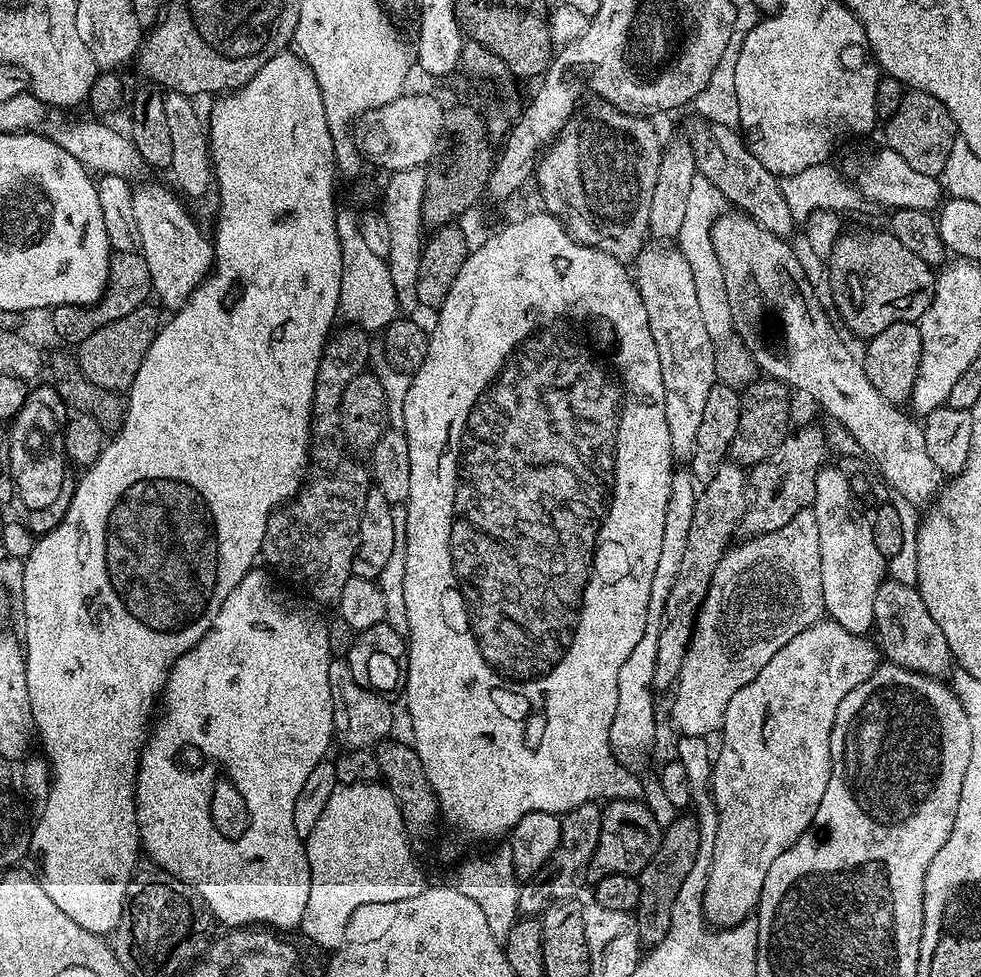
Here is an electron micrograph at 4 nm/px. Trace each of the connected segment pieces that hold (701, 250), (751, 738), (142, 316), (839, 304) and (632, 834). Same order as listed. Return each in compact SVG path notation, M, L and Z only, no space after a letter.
M697 174L691 183L691 191L687 197L686 214L683 216L681 232L678 237L680 253L690 262L690 271L694 274L694 287L698 298L698 307L702 313L702 323L706 325L706 334L710 334L713 342L722 342L727 339L726 330L733 329L730 298L726 294L726 278L722 274L722 266L718 262L718 254L714 252L712 241L712 224L721 212L725 211L724 196L710 182L710 178Z
M821 618L802 634L794 634L762 670L726 706L720 753L712 761L712 801L716 804L718 832L704 891L704 919L717 929L732 928L749 919L760 901L762 882L778 854L786 854L812 824L826 782L830 782L830 734L838 706L854 686L862 686L882 663L882 653L867 635L859 636L834 622Z
M146 302L138 306L138 310L130 310L126 318L118 318L118 322L102 326L102 330L94 330L94 334L83 340L74 352L82 374L86 374L94 386L127 393L134 382L134 374L138 374L138 366L142 366L142 358L146 358L146 350L150 350L150 342L154 342L156 333L160 331L161 323L162 317L151 308L151 303Z
M888 230L841 235L830 250L826 265L832 304L841 322L864 342L882 334L894 322L919 321L934 298L937 273L933 265L922 262Z
M610 800L602 808L602 830L598 834L598 846L590 858L588 879L595 882L610 878L610 874L636 876L660 845L662 824L640 800Z

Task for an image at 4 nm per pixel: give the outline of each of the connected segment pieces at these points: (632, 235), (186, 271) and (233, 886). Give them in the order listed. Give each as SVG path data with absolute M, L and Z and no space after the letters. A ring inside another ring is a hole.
M603 102L595 103L590 105L585 112L580 110L572 115L565 122L564 129L562 129L559 136L543 149L542 155L539 157L536 165L534 184L540 187L540 196L544 199L544 204L542 204L543 211L549 212L552 216L557 216L560 223L564 225L564 229L568 232L568 235L574 237L579 244L585 244L594 250L602 250L606 254L610 254L610 258L632 262L635 261L641 249L646 246L646 241L650 236L648 231L650 200L653 197L654 184L657 181L662 143L660 144L660 136L656 133L655 126L648 121L651 119L645 118L644 116L635 116L632 112L623 112L612 104L605 104Z
M136 184L132 190L134 198L134 218L138 222L138 249L146 262L146 270L150 270L150 282L155 299L160 299L169 310L180 308L190 298L190 294L204 281L205 276L212 270L211 239L192 221L190 213L184 209L179 195L172 194L173 189L164 184Z
M259 570L247 572L242 582L238 582L238 586L230 590L230 598L222 602L222 610L218 610L218 618L214 618L208 633L172 664L162 693L164 713L161 714L160 721L158 716L144 750L140 753L140 769L136 775L136 821L143 851L152 859L149 861L155 867L169 872L175 879L195 889L196 895L203 900L205 908L215 919L229 926L260 925L272 930L277 930L276 928L296 930L302 922L302 914L306 914L306 902L310 899L310 862L304 849L305 841L294 826L294 802L298 802L298 794L302 794L302 782L306 782L306 774L310 774L310 770L314 770L314 766L318 766L318 762L329 755L328 747L334 744L332 727L334 709L330 694L330 662L334 657L328 637L329 621L323 620L307 599L283 592L271 580L273 577L267 571L264 572ZM216 764L224 764L224 768L232 772L232 780L240 784L240 792L244 792L244 800L248 800L248 808L252 808L252 828L248 828L248 836L244 836L240 844L228 844L228 840L220 840L220 836L216 836L216 828L208 824L208 784L212 784L212 768L216 768Z

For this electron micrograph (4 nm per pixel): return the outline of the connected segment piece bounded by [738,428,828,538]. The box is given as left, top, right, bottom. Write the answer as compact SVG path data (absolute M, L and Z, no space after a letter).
M800 428L793 431L762 462L750 468L750 503L740 520L739 531L745 537L761 536L782 530L804 508L812 507L814 478L828 456L828 440L820 428Z

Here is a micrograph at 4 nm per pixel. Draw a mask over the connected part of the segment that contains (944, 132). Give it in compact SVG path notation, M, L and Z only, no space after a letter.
M915 90L905 91L902 106L894 110L894 114L883 127L883 143L891 148L894 154L906 158L908 165L918 170L918 174L930 174L934 177L943 173L951 147L958 137L956 123L950 110L946 110L946 106L942 106L942 102L934 98L934 94Z

